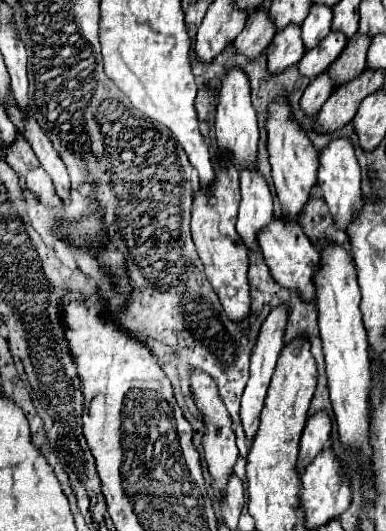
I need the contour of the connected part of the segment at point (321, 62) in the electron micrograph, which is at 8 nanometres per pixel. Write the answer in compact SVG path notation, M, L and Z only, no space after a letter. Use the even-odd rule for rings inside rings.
M330 31L326 41L320 41L316 49L308 49L304 53L304 57L298 63L300 73L310 79L324 73L336 61L336 57L342 53L344 47L346 47L346 37L342 37L342 33Z

